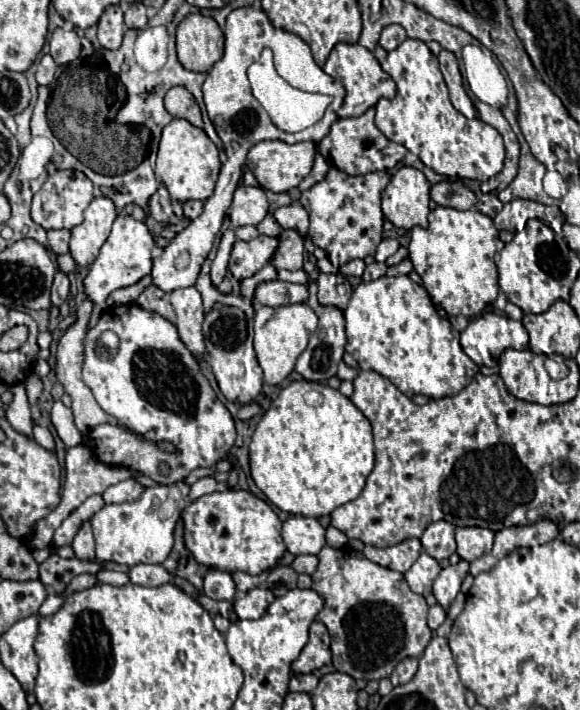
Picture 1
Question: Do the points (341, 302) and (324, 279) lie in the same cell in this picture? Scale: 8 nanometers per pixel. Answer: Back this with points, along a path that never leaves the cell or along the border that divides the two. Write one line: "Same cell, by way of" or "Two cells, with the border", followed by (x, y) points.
Same cell, by way of (337, 301)

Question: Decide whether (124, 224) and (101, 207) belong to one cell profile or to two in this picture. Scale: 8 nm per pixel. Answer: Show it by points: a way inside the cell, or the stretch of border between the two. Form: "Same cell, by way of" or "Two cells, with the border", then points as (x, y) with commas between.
Two cells, with the border (86, 270), (95, 262), (103, 243), (107, 241), (107, 237), (110, 235), (110, 230), (118, 214)

